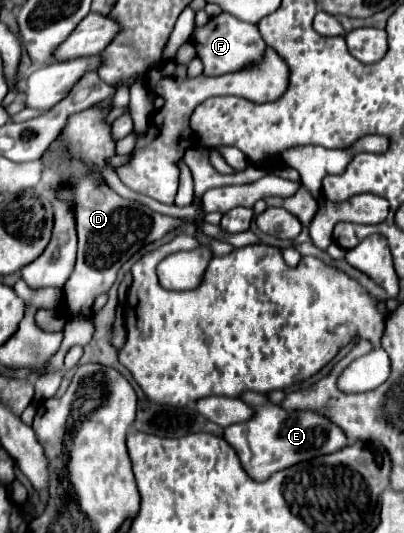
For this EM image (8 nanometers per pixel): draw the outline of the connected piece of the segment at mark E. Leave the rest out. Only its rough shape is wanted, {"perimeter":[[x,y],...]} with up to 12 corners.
{"perimeter":[[264,394],[224,440],[256,482],[338,452],[346,434],[320,414],[288,414]]}

